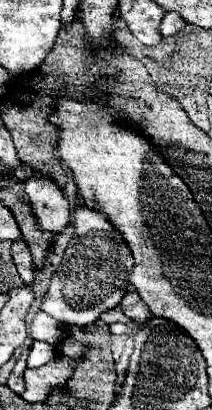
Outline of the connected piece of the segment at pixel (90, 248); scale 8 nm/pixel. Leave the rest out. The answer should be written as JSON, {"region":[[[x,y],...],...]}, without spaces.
{"region":[[[81,205],[75,209],[75,237],[69,241],[63,261],[51,277],[51,287],[43,297],[41,309],[69,327],[91,325],[103,311],[119,305],[127,293],[131,267],[133,255],[113,225],[109,225],[101,213]]]}

